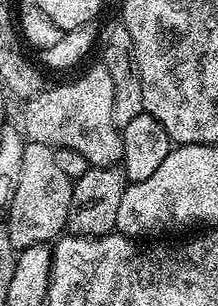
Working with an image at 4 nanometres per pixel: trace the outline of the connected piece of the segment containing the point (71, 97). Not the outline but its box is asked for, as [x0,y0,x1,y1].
[21,62,123,167]

